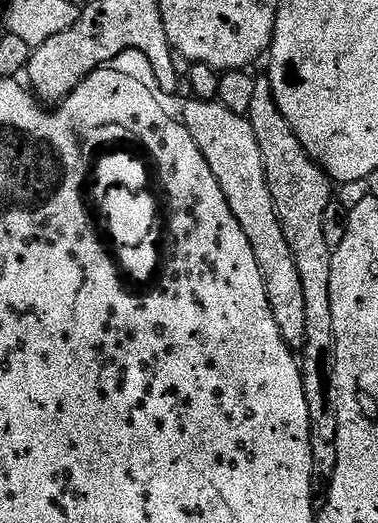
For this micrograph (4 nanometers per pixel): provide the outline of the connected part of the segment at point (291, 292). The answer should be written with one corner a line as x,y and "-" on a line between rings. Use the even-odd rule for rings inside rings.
187,100
184,108
180,112
182,123
188,134
192,134
208,166
212,166
212,174
216,174
216,182
220,182
220,190
224,190
224,198
236,222
240,222
244,234
248,234
248,242
252,242
252,254
256,254
260,274
266,283
268,302
272,306
276,324
284,334
284,342
290,348
305,349
308,322
304,307
304,285
300,282
296,258
292,258
288,238
284,238
274,199
268,190
266,167
249,119
232,114
232,110
212,100

